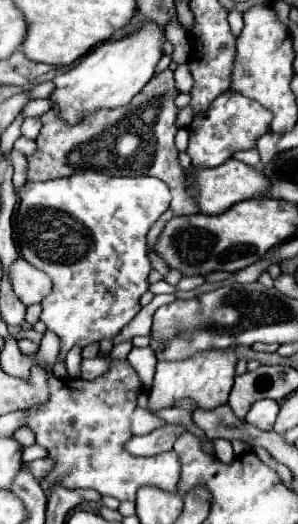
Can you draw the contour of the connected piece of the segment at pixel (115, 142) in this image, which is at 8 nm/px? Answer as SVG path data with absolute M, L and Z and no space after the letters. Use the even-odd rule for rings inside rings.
M164 71L158 77L150 79L150 83L124 107L114 111L96 111L82 119L82 123L68 127L58 119L56 111L50 109L40 117L42 129L36 139L38 151L28 157L28 181L50 181L58 177L68 177L74 173L96 171L104 175L150 175L162 179L172 193L170 209L152 225L148 233L148 257L152 269L158 271L158 259L162 259L154 251L154 243L164 231L166 223L176 215L196 215L200 213L198 203L186 193L186 175L178 163L178 151L174 147L176 135L176 113L174 97L178 95L172 79L172 71ZM134 131L142 131L134 133Z

